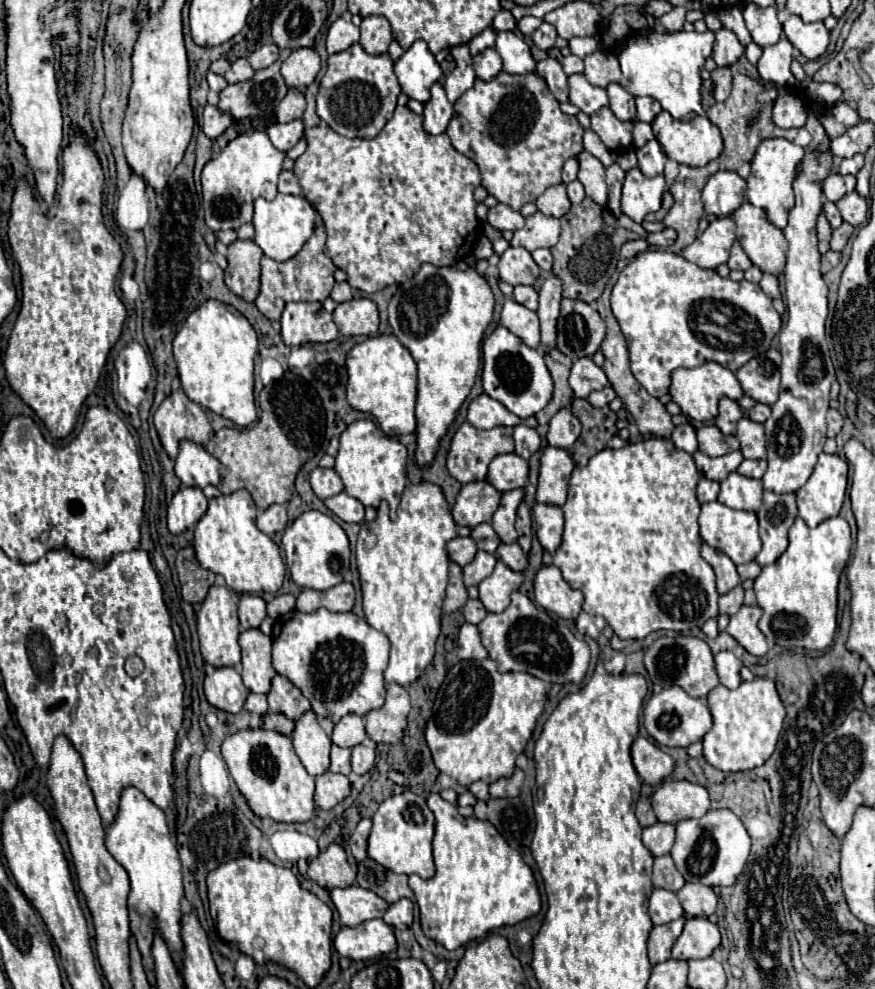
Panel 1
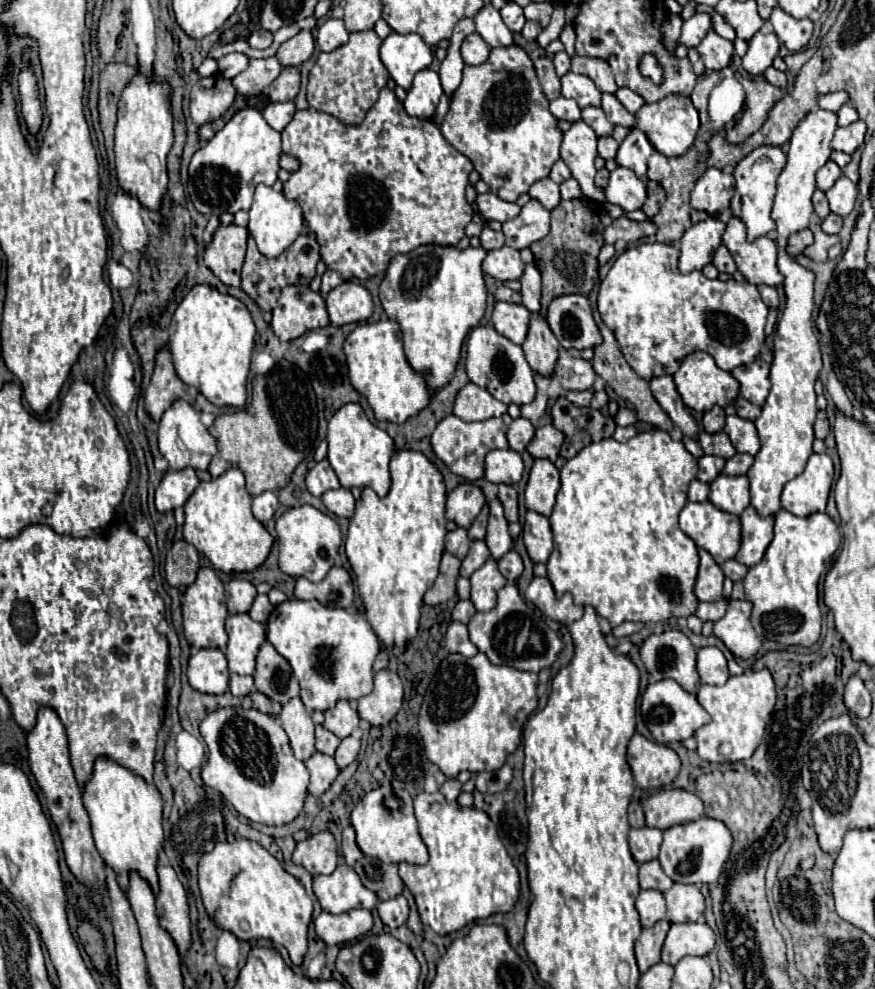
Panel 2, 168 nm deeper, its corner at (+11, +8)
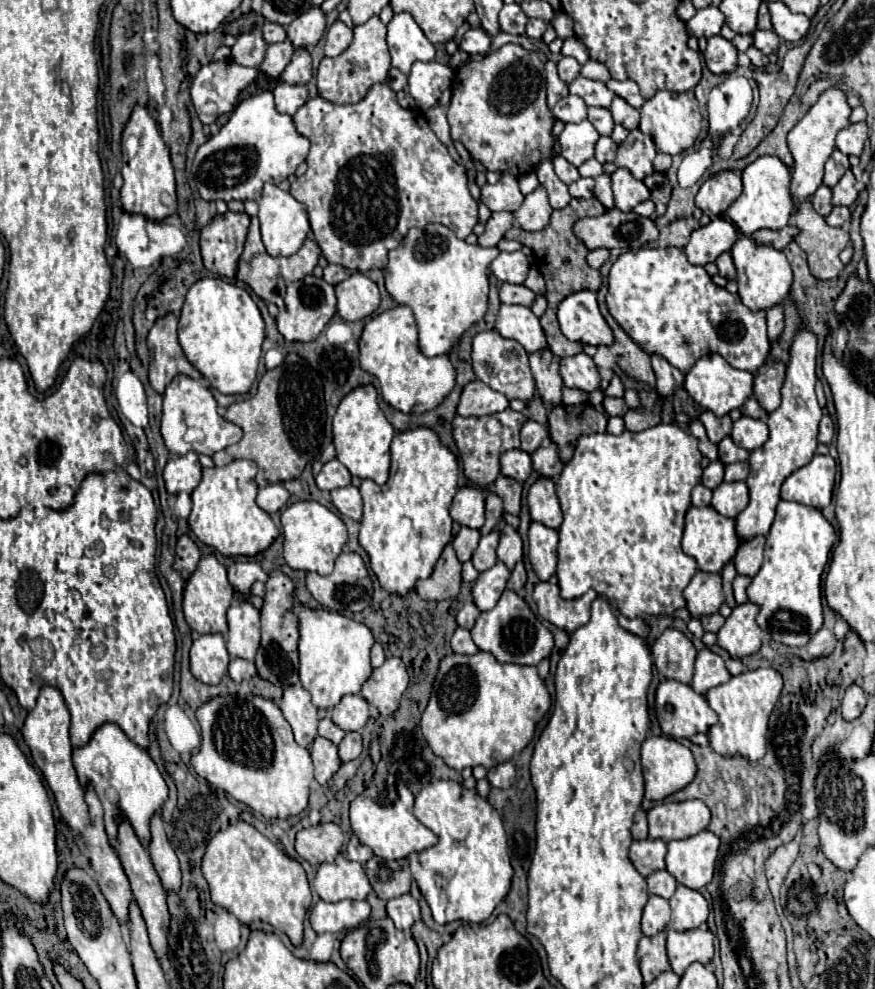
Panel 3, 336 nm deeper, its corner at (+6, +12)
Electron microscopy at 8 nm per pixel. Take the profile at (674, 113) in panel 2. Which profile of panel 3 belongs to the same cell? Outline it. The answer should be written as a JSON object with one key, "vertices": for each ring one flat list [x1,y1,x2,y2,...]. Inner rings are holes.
{"vertices":[[659,91,655,97,645,101,645,105,639,111,641,111,641,125,639,125,639,129,653,137,655,147,661,153,667,153,667,155,683,153,699,137,703,117,699,113,699,103,697,103,693,91,687,91,687,93]]}

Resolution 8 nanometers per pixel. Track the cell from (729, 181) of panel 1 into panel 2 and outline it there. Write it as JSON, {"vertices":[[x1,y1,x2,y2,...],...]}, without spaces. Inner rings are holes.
{"vertices":[[708,167,696,181,696,187,690,195,690,205,698,211,706,211,708,215,720,215,730,207,732,195,734,177,716,167]]}

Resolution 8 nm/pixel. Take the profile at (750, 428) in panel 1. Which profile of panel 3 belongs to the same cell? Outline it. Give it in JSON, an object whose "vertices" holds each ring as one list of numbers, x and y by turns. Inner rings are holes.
{"vertices":[[739,417,733,423,733,431,731,431,731,439,735,441,735,445,747,449,747,451,755,451,759,449,769,437,767,425,759,419,751,419,751,417]]}

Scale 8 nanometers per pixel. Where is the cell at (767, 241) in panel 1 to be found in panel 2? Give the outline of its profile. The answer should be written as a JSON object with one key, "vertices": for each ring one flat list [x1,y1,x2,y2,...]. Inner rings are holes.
{"vertices":[[732,217,724,231,722,243,728,247,738,271,752,285,782,285,782,273,778,271,778,247,772,239,760,237,752,243,746,239,746,227,740,219]]}

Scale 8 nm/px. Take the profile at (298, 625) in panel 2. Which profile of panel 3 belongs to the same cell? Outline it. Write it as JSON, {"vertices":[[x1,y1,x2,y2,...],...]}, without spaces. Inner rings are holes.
{"vertices":[[299,601,293,603,291,613,299,619,299,677,303,687,311,693,313,705,331,709,343,695,359,693,373,673,369,653,375,639,371,629,351,617,327,609,311,609]]}

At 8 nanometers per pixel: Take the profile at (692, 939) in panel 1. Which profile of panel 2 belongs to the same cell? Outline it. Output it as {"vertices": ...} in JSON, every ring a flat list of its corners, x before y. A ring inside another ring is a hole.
{"vertices":[[676,923,670,927,664,947,662,961,676,965,686,955,704,957,714,949,714,933,706,923]]}

